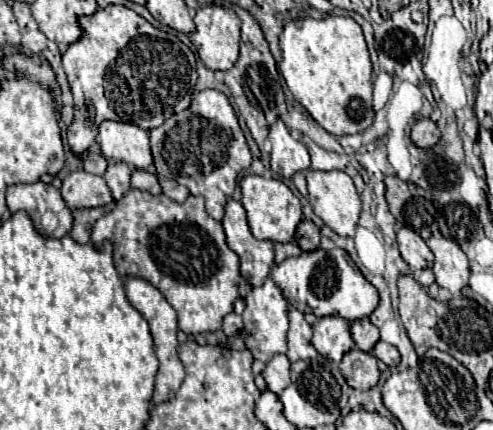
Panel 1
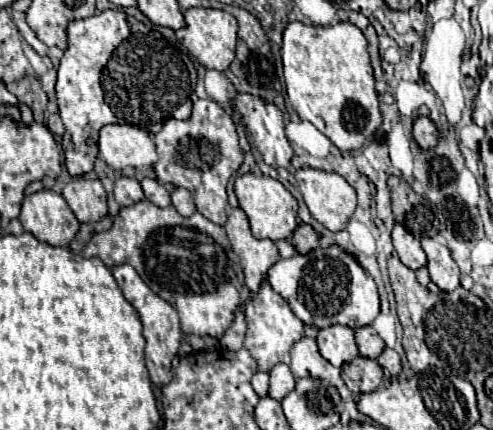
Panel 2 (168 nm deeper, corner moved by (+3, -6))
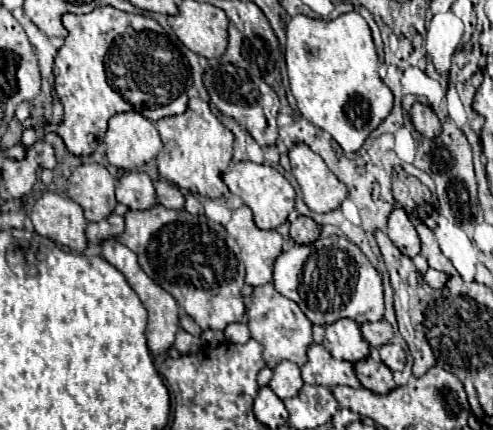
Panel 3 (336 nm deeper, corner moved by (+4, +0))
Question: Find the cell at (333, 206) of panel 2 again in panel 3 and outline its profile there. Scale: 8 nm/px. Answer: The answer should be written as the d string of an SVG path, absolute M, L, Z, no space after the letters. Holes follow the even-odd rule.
M294 145L290 151L292 175L302 187L304 203L314 213L330 213L348 197L348 187L328 169L324 159L306 145Z

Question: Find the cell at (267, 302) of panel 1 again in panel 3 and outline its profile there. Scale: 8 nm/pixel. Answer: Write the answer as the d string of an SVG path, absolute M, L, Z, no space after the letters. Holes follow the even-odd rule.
M272 283L264 287L254 287L252 305L248 309L248 329L250 337L264 347L266 367L274 369L282 359L288 359L296 365L302 365L306 361L306 347L312 343L312 323L298 309L298 305L282 297Z

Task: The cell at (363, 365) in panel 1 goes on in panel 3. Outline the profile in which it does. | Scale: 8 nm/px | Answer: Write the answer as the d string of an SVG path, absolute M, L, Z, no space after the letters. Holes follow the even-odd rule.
M372 357L356 361L354 371L356 371L356 377L358 377L360 385L368 391L388 393L396 387L396 383L392 379L392 371L382 361L374 361Z

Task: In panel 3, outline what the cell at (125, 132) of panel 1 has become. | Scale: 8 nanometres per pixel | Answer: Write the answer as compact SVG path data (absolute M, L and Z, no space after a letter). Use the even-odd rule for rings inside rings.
M136 111L114 115L108 121L104 143L108 161L124 171L132 171L154 159L162 145L156 125Z

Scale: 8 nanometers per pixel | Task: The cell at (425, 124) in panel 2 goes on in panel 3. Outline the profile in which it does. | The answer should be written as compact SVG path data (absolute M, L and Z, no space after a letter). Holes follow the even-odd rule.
M414 103L410 109L410 119L412 119L414 129L428 139L432 139L440 133L440 119L436 117L436 113L428 105Z

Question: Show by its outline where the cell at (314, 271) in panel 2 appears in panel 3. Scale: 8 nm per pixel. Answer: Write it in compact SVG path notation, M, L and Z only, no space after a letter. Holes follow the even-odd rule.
M334 235L310 245L294 245L280 253L274 263L274 287L280 295L298 303L316 325L328 325L344 317L362 325L366 321L380 321L384 315L382 279L366 255L346 237Z

